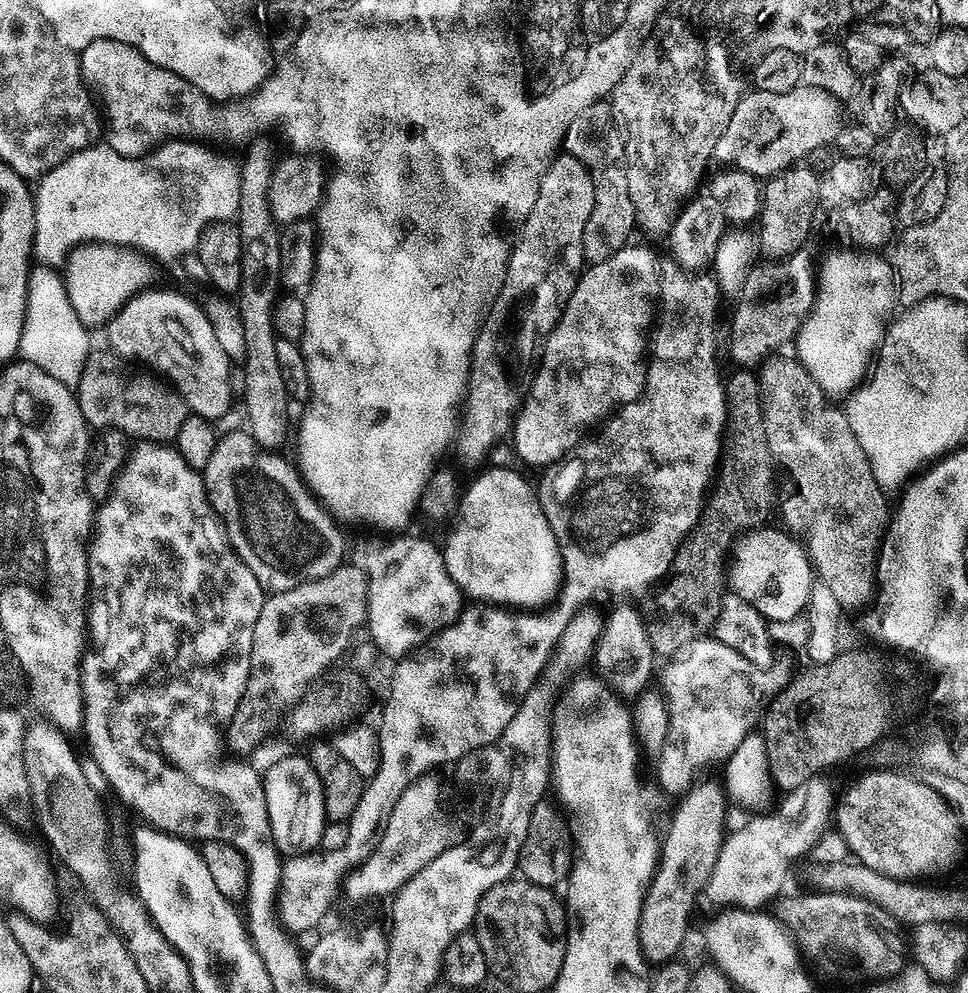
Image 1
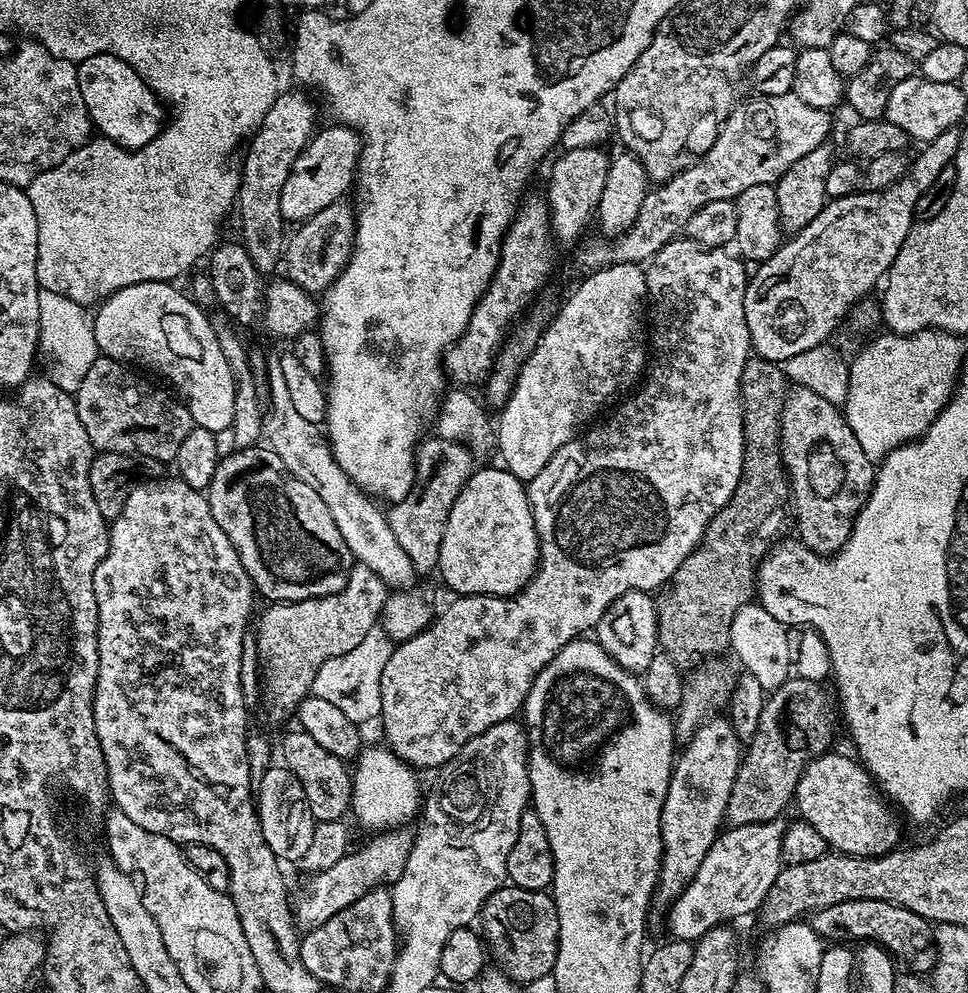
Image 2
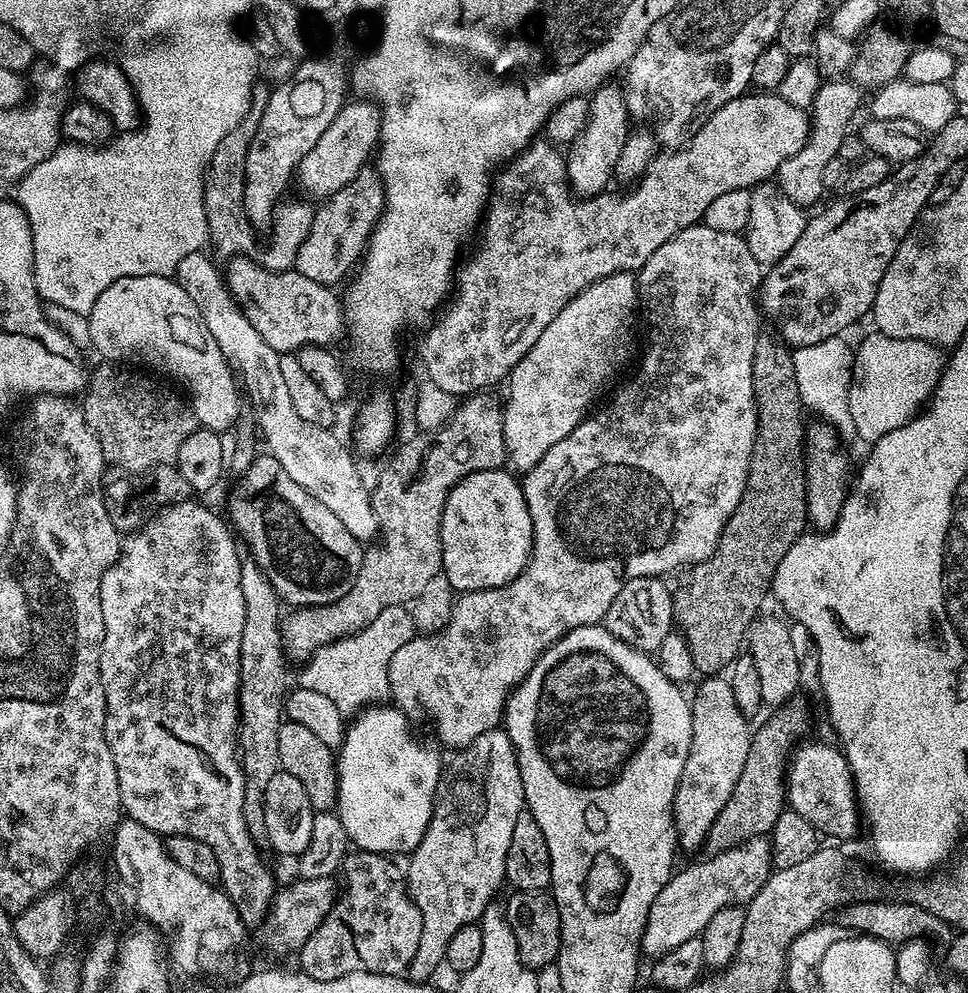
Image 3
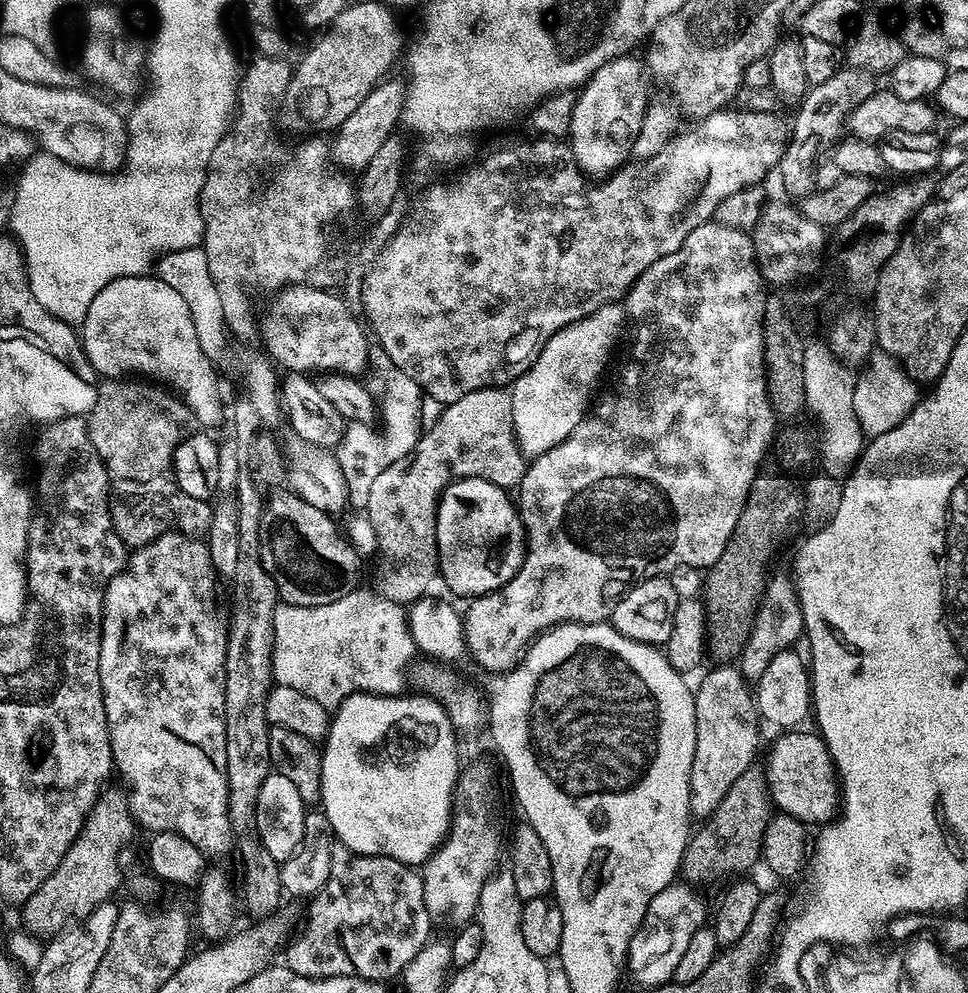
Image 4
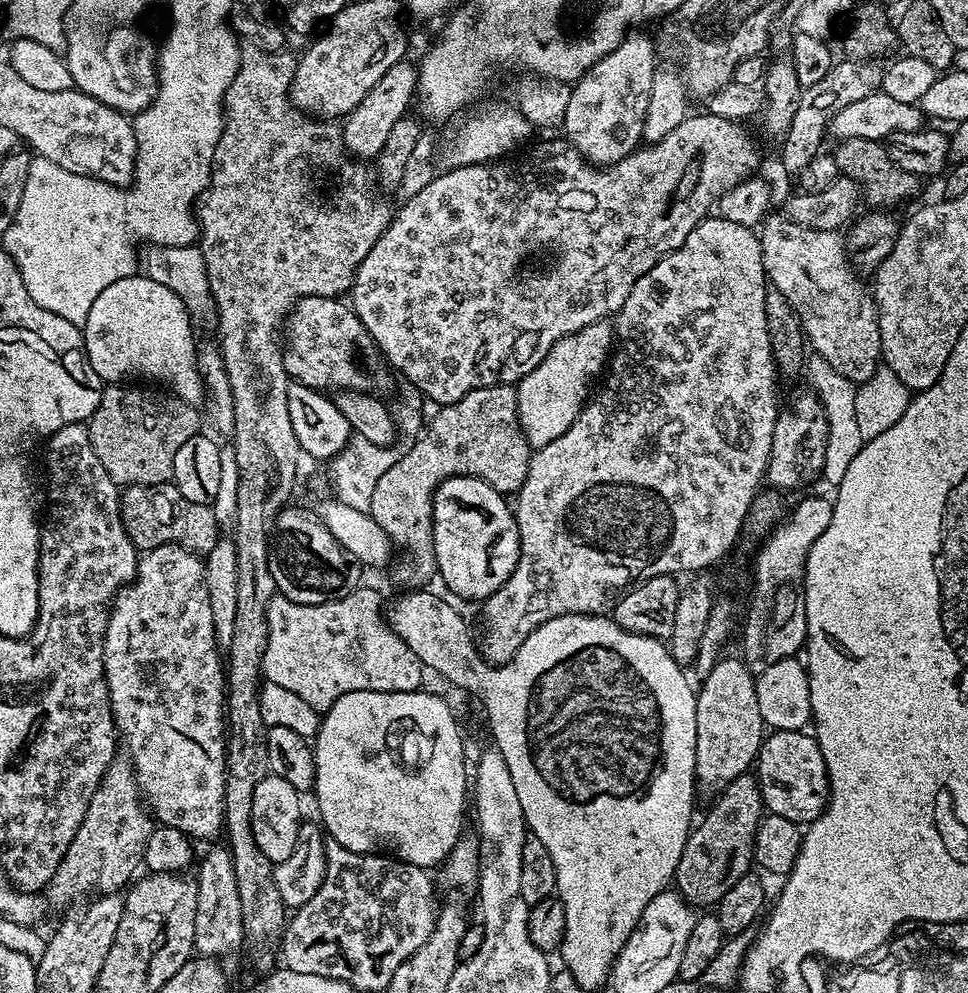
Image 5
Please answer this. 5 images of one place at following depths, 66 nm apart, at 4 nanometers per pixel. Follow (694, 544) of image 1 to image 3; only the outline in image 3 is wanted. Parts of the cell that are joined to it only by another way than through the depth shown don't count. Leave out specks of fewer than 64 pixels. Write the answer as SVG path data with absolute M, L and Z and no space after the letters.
M757 335L754 346L752 381L758 430L744 493L712 557L695 565L689 571L688 584L677 587L672 597L675 627L690 646L697 673L704 676L731 669L745 647L748 629L761 615L764 599L769 599L778 562L794 541L805 535L810 524L806 452L802 447L806 431L800 421L802 403L795 381L793 349L772 336Z

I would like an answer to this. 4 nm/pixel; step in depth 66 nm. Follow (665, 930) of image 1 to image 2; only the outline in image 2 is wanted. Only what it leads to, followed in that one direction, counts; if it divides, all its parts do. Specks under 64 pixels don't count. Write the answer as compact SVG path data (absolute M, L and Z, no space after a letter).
M709 718L692 733L683 745L672 769L666 802L662 806L662 842L664 853L660 859L660 876L652 894L651 907L668 910L686 890L698 872L707 851L714 846L716 837L726 824L732 787L740 769L742 743L728 718Z

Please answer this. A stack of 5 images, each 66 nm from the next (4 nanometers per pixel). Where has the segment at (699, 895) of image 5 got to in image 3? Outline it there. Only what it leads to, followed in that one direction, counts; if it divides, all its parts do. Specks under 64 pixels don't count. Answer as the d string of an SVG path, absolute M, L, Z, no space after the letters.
M797 694L771 713L772 717L752 733L750 754L746 754L746 766L734 794L730 794L726 806L718 810L714 826L710 826L706 848L709 853L730 850L756 837L767 837L776 819L786 809L786 765L794 749L808 732L808 704L803 695Z

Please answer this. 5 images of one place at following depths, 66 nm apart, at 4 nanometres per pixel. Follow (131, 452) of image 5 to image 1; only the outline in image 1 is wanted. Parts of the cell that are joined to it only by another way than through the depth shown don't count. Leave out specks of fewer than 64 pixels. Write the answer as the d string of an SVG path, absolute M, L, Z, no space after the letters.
M93 350L88 353L86 362L82 366L82 374L78 378L74 391L76 401L86 418L89 429L96 430L96 428L100 428L99 430L123 432L125 437L136 442L168 444L175 441L178 430L182 430L182 422L186 422L186 418L190 414L186 402L174 387L169 386L163 379L133 366L128 360L116 355L111 350L104 350L104 352Z

